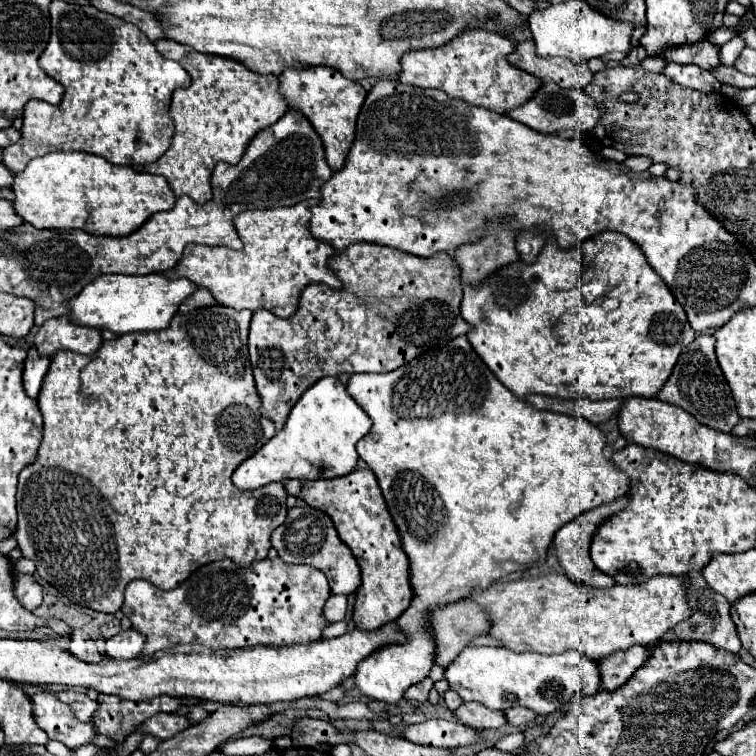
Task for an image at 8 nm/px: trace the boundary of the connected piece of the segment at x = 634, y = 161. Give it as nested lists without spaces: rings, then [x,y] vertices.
[[[632,155],[632,157],[628,157],[628,159],[624,161],[624,165],[626,165],[630,171],[640,173],[640,171],[646,171],[646,169],[652,165],[652,159],[650,159],[650,157],[644,157],[644,155]]]

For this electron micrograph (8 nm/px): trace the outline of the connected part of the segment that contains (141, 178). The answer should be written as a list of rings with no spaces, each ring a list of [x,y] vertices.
[[[56,151],[44,157],[36,157],[28,163],[28,167],[16,175],[12,185],[16,199],[16,213],[36,229],[82,229],[92,235],[106,237],[124,237],[140,229],[154,213],[170,211],[174,207],[174,193],[170,185],[160,175],[140,173],[132,167],[112,165],[96,155],[80,153],[80,151]]]

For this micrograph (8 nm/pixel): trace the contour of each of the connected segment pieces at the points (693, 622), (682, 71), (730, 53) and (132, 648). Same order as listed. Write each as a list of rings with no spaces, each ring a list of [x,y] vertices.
[[[700,571],[688,573],[686,577],[692,581],[688,585],[688,601],[690,601],[690,607],[692,607],[694,613],[692,613],[690,619],[682,621],[672,631],[682,641],[704,641],[704,643],[710,643],[710,645],[714,645],[718,649],[724,649],[724,651],[736,655],[742,645],[740,645],[740,639],[736,635],[736,627],[732,623],[732,617],[730,617],[730,603],[728,603],[728,599],[724,595],[716,593],[714,589],[710,589],[710,585],[704,581]]]
[[[666,63],[662,75],[672,79],[674,83],[680,83],[690,89],[698,89],[702,93],[720,91],[720,81],[706,69],[700,69],[698,65],[678,65],[678,63]]]
[[[734,37],[730,39],[726,45],[722,45],[720,49],[720,59],[722,59],[722,65],[734,66],[734,59],[739,56],[739,53],[746,46],[742,37]]]
[[[136,629],[120,631],[118,635],[110,637],[106,641],[106,655],[112,659],[128,659],[128,657],[138,657],[144,645],[144,635],[138,633]]]

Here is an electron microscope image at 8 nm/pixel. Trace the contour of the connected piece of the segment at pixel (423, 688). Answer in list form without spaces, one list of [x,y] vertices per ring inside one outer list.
[[[426,677],[424,681],[420,681],[420,683],[416,683],[416,685],[412,685],[412,689],[408,689],[408,693],[404,695],[404,699],[408,699],[408,701],[420,701],[420,703],[424,703],[424,701],[428,701],[428,693],[430,693],[430,689],[432,689],[432,681]]]

